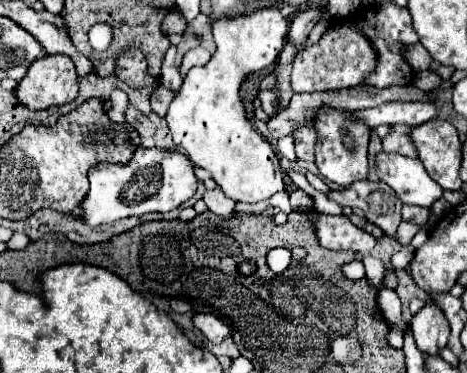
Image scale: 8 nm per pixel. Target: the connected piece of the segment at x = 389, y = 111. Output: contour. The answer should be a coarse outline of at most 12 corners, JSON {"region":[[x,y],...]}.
{"region":[[385,102],[359,110],[367,126],[419,126],[437,116],[431,102]]}

